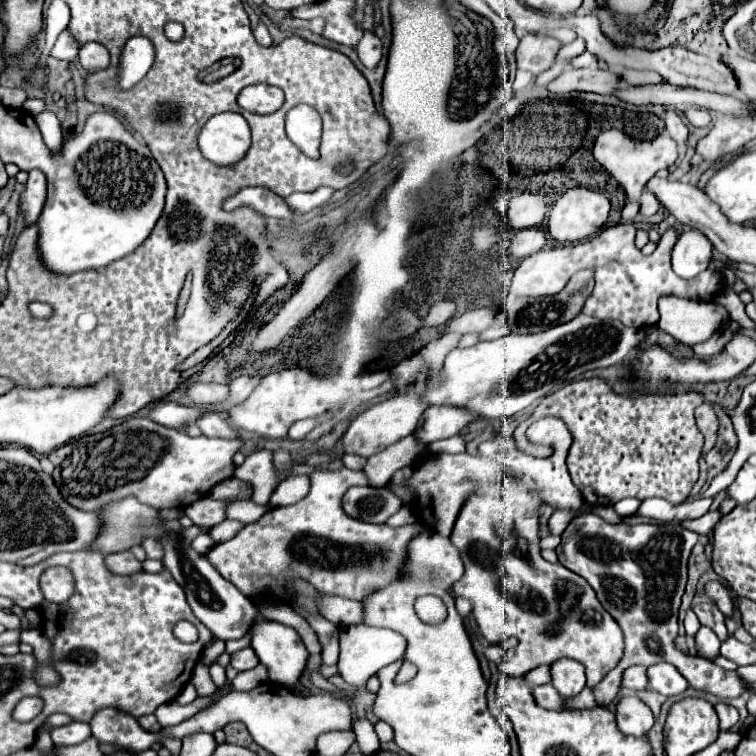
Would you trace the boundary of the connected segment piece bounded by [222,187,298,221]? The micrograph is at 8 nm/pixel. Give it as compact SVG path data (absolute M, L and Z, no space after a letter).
M244 187L226 199L222 203L222 209L232 211L232 209L238 209L242 205L254 207L264 217L278 217L278 219L286 219L286 221L298 219L296 213L288 207L286 199L276 195L268 187Z

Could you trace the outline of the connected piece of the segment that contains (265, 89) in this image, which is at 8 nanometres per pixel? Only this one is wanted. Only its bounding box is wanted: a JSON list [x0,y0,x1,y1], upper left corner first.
[238,85,282,113]

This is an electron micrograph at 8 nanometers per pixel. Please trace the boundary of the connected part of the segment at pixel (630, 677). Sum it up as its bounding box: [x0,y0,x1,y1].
[624,667,648,691]

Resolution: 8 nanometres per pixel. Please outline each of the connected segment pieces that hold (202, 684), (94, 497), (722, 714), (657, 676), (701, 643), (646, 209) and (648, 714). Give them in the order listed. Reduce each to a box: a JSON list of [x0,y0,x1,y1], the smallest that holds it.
[[190,661,216,696],[48,417,244,511],[714,703,738,731],[648,663,688,697],[696,627,720,661],[640,189,662,217],[616,697,654,737]]

